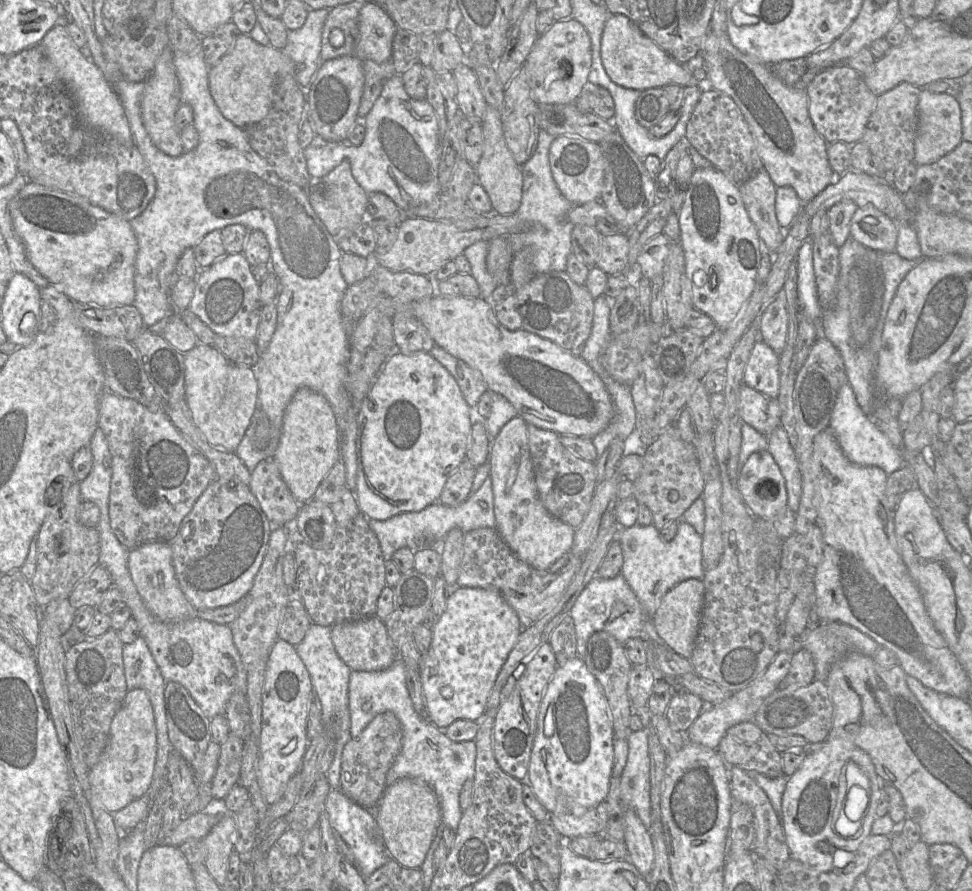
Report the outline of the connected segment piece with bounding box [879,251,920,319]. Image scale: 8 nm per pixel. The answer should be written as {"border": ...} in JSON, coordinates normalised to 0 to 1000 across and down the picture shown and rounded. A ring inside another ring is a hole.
{"border":[[[921,282],[905,284],[904,292],[909,312],[908,340],[904,358],[910,358],[925,319],[947,292],[930,291],[921,284]]]}

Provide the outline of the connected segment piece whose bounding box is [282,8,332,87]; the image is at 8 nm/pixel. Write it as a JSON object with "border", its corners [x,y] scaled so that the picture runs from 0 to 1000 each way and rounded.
{"border":[[[342,9],[318,11],[315,24],[309,33],[296,34],[295,49],[290,57],[306,73],[303,86],[309,98],[319,98],[328,74],[331,71],[329,65],[331,33],[341,10]]]}

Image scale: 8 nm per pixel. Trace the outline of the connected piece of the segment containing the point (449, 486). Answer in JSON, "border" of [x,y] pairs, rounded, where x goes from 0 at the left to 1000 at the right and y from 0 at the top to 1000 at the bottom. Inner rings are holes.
{"border":[[[477,515],[460,539],[451,562],[462,569],[476,565],[484,557],[489,531],[490,525]]]}

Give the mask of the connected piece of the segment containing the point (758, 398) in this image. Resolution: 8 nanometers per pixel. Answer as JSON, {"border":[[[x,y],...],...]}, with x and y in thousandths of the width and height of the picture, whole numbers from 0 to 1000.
{"border":[[[763,431],[760,437],[758,458],[762,471],[787,489],[802,478],[802,456],[799,448],[791,447],[766,431]]]}

